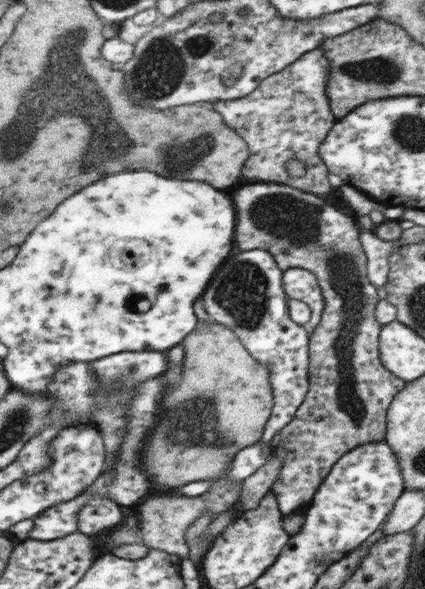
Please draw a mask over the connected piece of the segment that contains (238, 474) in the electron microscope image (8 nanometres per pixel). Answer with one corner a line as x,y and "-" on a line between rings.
266,442
245,447
244,450
238,451
237,458
231,462
233,466
226,478
231,479
231,482
243,483
246,478
267,463
267,459
272,453
271,446

